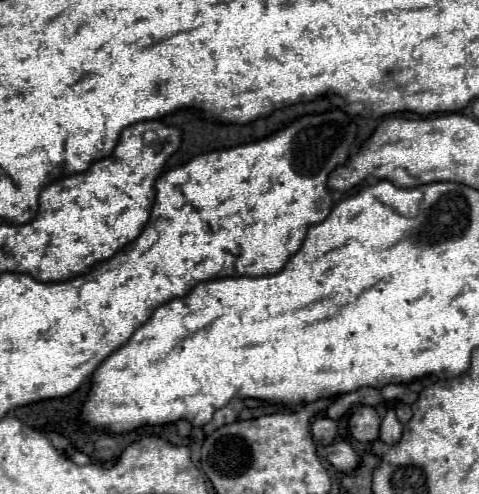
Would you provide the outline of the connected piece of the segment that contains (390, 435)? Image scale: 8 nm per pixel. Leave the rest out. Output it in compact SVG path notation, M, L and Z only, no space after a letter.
M390 409L380 425L380 441L384 441L386 445L394 445L400 439L402 439L402 425L400 425L394 409Z

